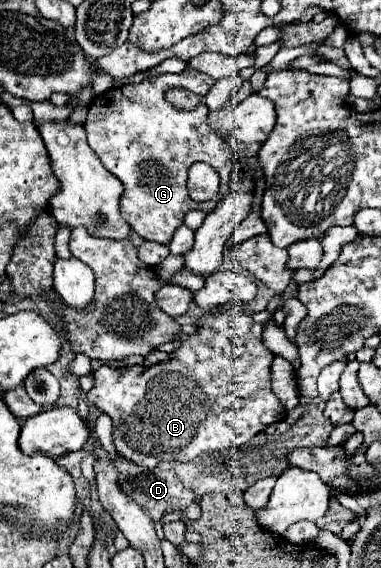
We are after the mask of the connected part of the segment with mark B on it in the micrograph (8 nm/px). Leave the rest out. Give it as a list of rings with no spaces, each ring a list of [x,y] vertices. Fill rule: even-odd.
[[[240,306],[220,312],[204,312],[198,320],[198,332],[170,352],[168,360],[146,368],[114,368],[102,364],[94,370],[94,388],[86,398],[112,418],[112,438],[118,454],[144,468],[156,468],[160,462],[190,462],[204,452],[242,446],[270,424],[284,420],[286,412],[280,408],[280,400],[270,386],[274,354],[264,346],[262,330],[264,324],[254,322],[252,312]]]

